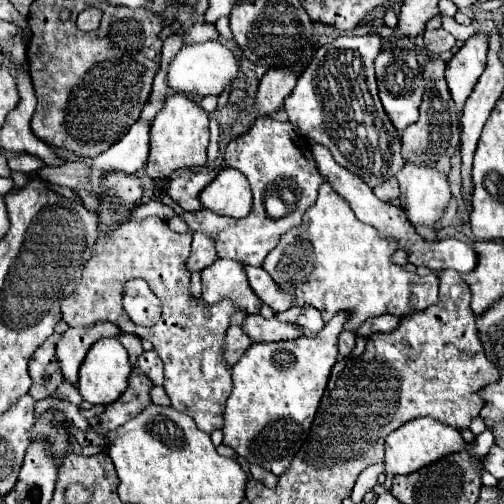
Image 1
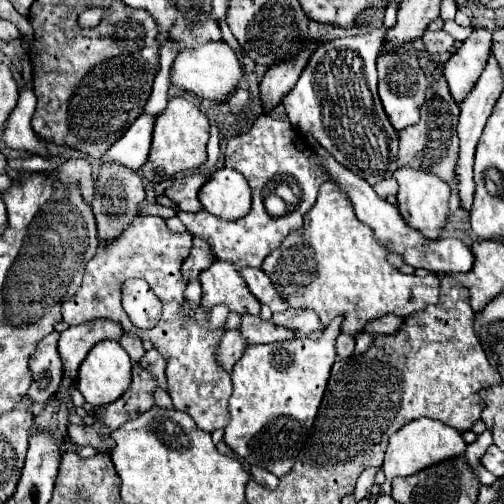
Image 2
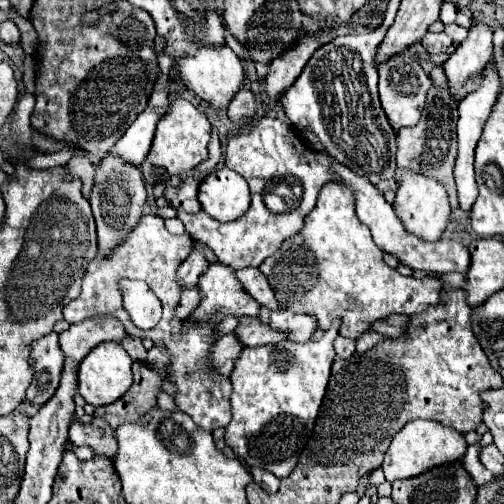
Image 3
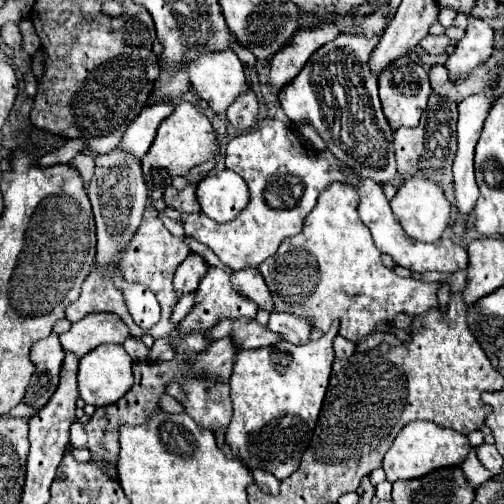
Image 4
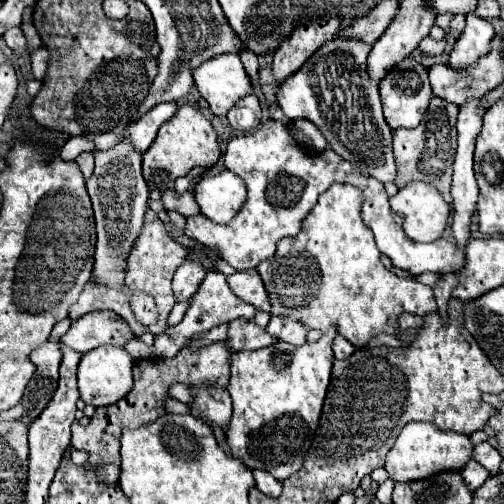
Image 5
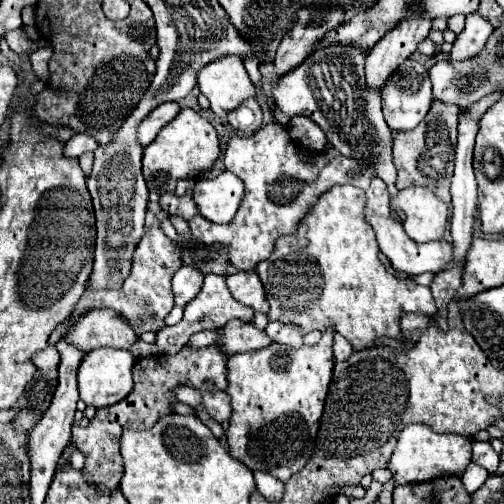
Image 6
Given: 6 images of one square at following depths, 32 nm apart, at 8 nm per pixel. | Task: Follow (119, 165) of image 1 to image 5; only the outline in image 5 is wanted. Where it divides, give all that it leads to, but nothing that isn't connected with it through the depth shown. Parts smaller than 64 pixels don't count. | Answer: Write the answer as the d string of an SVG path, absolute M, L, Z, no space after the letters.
M166 102L166 104L158 104L154 106L150 112L146 112L132 128L130 128L130 138L132 144L136 146L136 150L144 152L148 150L148 146L154 142L160 126L164 122L168 122L172 118L172 114L176 112L178 104L176 102Z

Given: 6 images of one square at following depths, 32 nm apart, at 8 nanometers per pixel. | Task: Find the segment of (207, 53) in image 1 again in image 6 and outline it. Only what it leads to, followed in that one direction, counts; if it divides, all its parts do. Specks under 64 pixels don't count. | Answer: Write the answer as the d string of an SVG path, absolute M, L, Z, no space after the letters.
M226 56L226 58L220 58L220 60L204 66L198 72L198 86L200 86L200 92L210 100L210 110L216 116L228 116L228 112L236 110L244 100L256 96L256 88L248 78L242 58L238 58L238 56Z

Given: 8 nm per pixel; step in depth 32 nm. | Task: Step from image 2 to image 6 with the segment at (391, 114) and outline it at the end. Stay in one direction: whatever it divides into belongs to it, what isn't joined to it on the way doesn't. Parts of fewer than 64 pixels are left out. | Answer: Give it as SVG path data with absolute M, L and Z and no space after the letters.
M408 58L390 76L386 86L382 88L382 112L384 112L386 124L394 132L398 132L398 130L412 130L412 128L416 128L420 124L420 120L424 120L424 116L428 114L430 104L432 104L432 88L430 88L428 70L418 60Z

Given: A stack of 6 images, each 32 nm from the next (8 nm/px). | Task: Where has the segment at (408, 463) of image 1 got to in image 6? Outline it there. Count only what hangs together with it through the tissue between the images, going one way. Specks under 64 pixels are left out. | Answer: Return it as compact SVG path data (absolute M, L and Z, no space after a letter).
M410 424L402 430L398 438L394 454L388 462L388 470L392 472L392 478L398 486L428 482L438 476L462 476L470 464L470 452L472 452L472 444L464 436L436 434L430 430L430 426Z

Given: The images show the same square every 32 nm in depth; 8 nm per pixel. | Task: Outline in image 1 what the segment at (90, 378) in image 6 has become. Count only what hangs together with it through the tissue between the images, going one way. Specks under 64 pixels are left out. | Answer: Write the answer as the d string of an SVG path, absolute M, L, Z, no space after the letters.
M102 338L88 350L88 354L86 354L86 358L80 366L78 390L84 396L84 400L90 402L92 406L116 402L128 386L130 370L132 370L132 366L130 366L130 360L128 360L128 352L118 342L118 338Z

